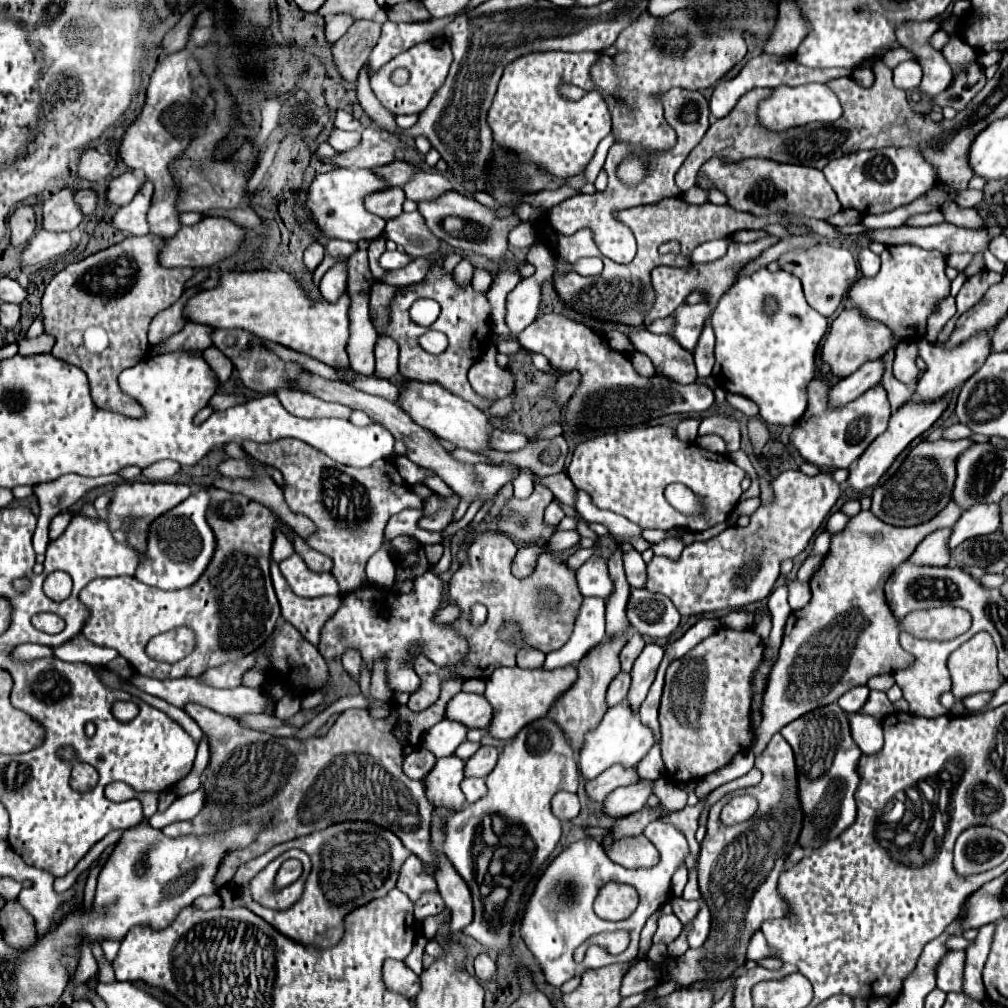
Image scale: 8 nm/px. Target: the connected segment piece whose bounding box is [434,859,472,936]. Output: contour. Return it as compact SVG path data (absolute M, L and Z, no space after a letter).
M444 859L444 865L438 865L436 873L438 891L444 899L444 905L450 907L450 935L462 931L472 921L472 897L464 879L454 871L452 863Z

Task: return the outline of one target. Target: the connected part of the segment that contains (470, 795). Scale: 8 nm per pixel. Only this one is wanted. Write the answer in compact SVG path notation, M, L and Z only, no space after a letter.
M466 777L462 781L462 793L466 795L468 803L476 803L486 795L486 781L478 777Z

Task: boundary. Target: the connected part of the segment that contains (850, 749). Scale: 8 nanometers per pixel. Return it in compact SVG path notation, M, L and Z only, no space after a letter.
M830 703L802 715L788 723L780 733L794 749L798 763L798 785L804 809L804 829L798 845L820 847L820 843L834 839L834 835L842 833L856 819L854 793L860 785L858 763L862 751L854 743L848 715L838 707L838 703Z

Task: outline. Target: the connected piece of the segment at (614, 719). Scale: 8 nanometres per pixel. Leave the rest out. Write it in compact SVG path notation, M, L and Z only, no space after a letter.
M622 701L614 707L610 707L606 711L602 723L590 735L586 735L584 747L580 751L578 767L586 779L598 777L602 771L612 767L614 763L622 763L624 767L636 767L646 757L646 753L652 749L654 743L656 743L654 731L640 721L638 713L632 711L628 701Z

